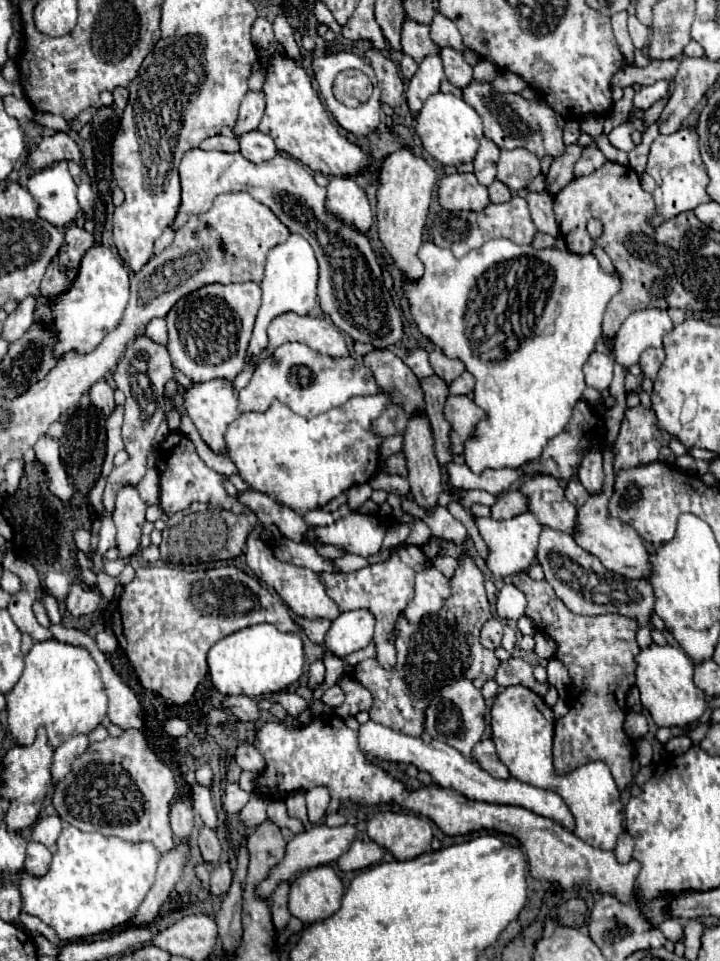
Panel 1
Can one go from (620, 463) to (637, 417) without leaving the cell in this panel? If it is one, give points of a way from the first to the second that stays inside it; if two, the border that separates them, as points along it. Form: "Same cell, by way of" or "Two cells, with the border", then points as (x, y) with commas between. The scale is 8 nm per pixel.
Same cell, by way of (621, 446), (625, 437)

